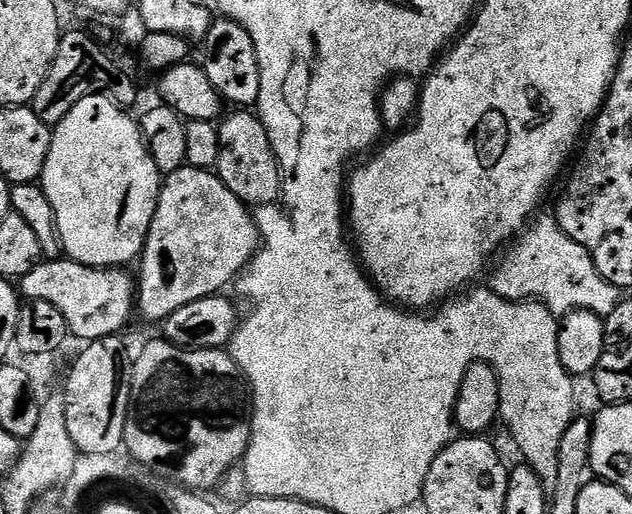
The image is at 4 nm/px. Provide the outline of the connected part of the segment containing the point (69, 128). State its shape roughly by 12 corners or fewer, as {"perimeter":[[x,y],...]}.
{"perimeter":[[104,94],[53,127],[40,185],[71,262],[122,268],[164,181]]}

